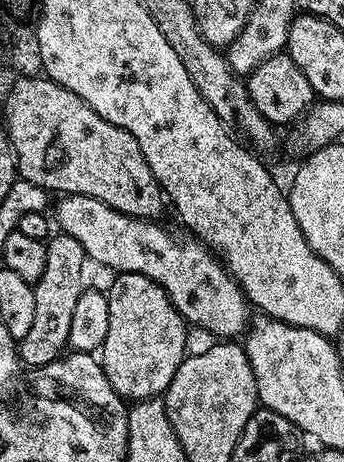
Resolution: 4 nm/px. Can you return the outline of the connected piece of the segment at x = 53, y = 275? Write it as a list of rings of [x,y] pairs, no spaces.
[[[58,233],[46,243],[44,273],[40,273],[38,282],[33,284],[36,313],[27,335],[17,344],[19,360],[25,366],[27,363],[30,369],[37,369],[56,361],[67,350],[72,312],[75,311],[76,301],[84,290],[82,270],[86,266],[86,254],[76,237]]]

